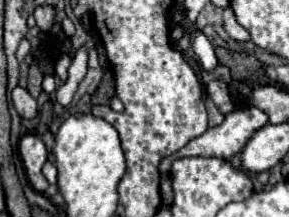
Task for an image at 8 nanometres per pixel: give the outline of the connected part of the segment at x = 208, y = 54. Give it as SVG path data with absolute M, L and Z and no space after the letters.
M197 32L197 38L195 38L195 42L193 42L193 48L195 48L195 54L197 54L197 56L201 58L201 62L203 62L203 68L205 68L205 70L215 70L215 66L217 66L215 50L213 50L211 42L209 42L201 32Z

